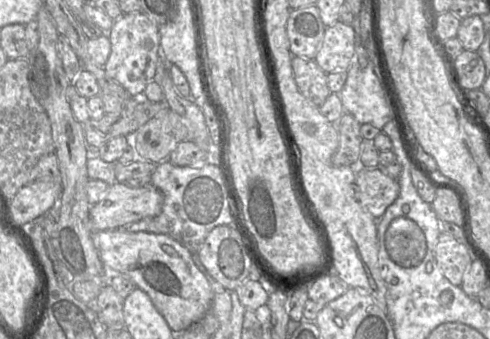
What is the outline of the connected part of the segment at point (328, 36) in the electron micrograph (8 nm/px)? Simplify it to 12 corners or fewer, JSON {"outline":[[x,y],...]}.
{"outline":[[338,20],[325,27],[314,61],[325,72],[347,70],[354,30]]}

